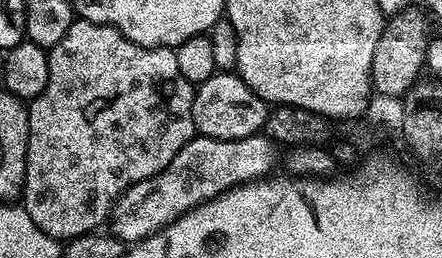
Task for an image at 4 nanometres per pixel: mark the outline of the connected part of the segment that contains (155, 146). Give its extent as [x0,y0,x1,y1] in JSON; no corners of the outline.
[22,19,197,242]

